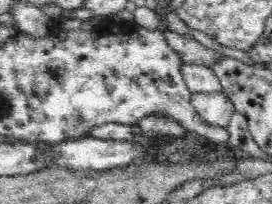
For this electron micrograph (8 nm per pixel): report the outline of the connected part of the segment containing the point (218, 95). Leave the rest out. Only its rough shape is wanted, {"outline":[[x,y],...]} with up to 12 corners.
{"outline":[[222,89],[193,92],[190,104],[210,124],[228,126],[236,112]]}

